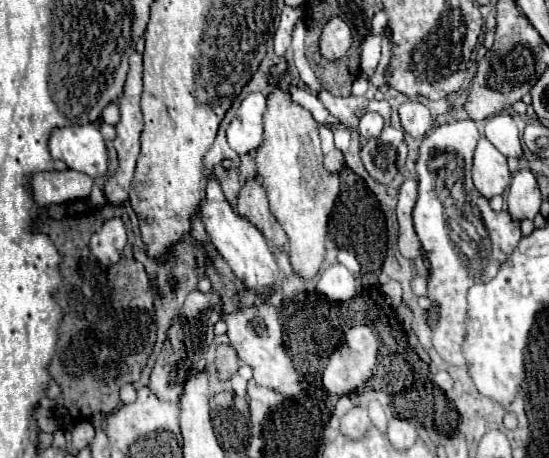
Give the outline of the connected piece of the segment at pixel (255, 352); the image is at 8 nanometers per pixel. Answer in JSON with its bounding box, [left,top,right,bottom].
[221,302,303,398]

